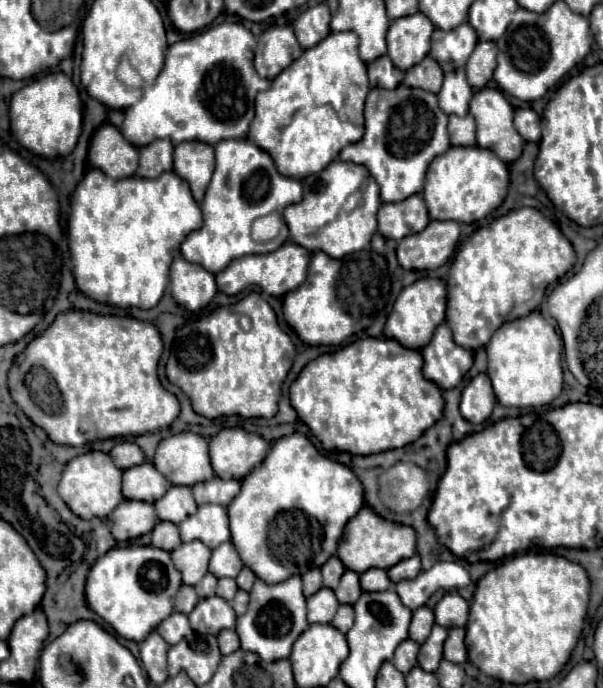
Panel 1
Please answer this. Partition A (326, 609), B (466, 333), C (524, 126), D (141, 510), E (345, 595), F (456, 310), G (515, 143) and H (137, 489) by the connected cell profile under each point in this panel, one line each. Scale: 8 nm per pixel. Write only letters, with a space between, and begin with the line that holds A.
A
B F
C
D
E
G
H

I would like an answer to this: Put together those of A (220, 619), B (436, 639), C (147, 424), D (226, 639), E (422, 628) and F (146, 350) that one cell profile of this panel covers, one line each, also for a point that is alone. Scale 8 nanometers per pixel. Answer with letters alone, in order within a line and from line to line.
A
B
C F
D
E

